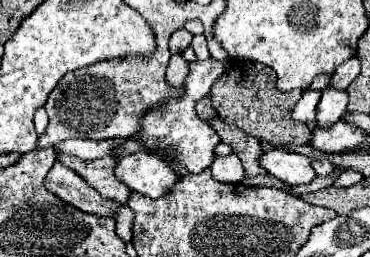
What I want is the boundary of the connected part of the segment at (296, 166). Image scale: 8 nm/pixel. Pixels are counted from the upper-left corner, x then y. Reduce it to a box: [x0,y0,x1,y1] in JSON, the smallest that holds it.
[260,148,316,186]

